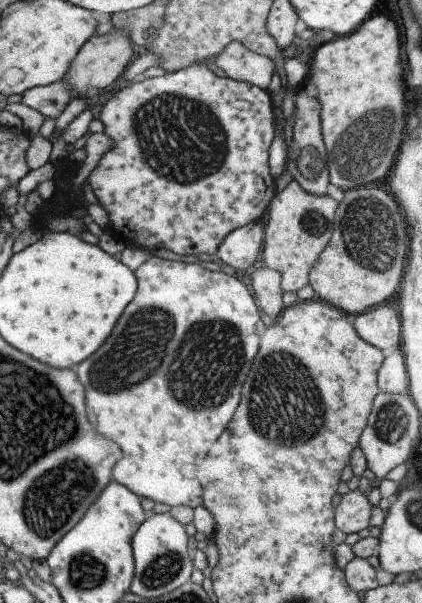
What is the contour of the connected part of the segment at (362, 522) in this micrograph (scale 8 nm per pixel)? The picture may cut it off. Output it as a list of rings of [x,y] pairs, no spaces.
[[[359,490],[350,491],[342,496],[338,503],[337,522],[338,528],[347,534],[362,532],[369,528],[372,520],[372,506],[368,496]]]

